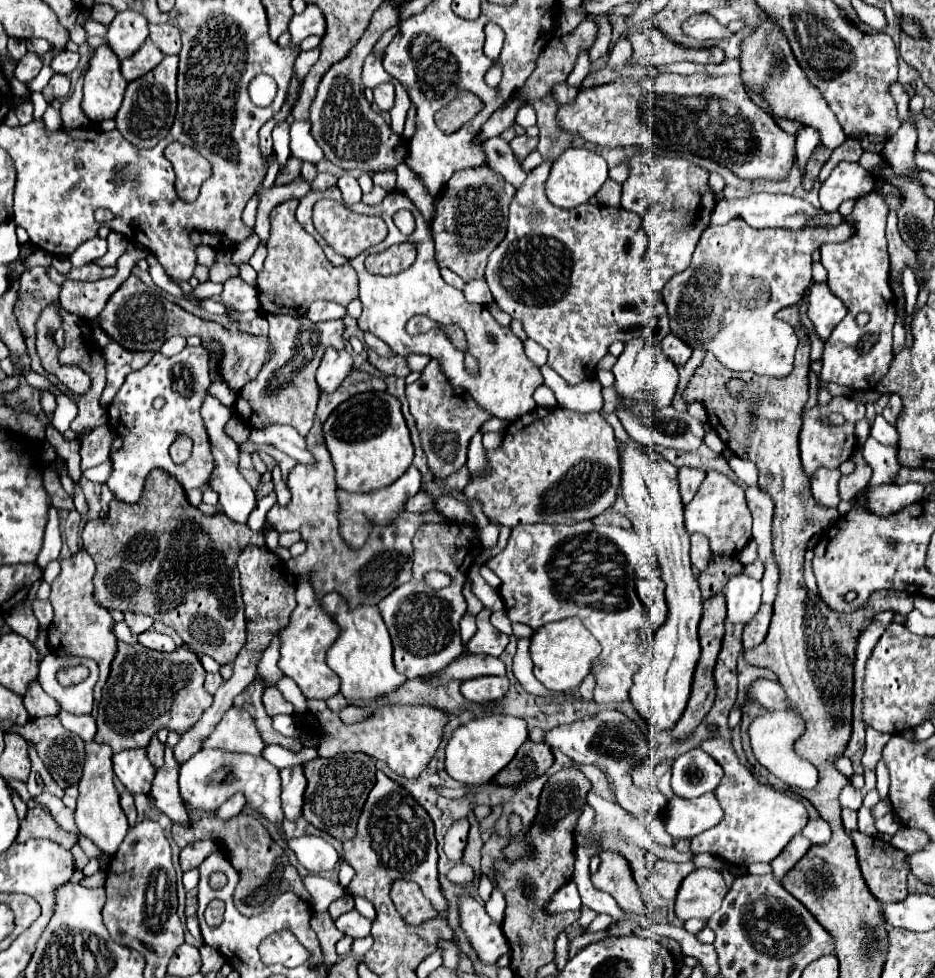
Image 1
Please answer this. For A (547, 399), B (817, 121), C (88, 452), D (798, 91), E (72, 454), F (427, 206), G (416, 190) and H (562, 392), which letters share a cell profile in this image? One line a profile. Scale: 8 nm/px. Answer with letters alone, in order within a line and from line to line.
A
B D
C
E
F G
H

